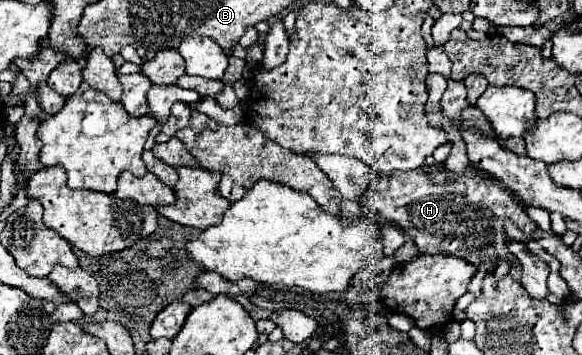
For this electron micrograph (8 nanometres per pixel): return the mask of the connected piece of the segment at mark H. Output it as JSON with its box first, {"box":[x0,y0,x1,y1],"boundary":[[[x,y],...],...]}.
{"box":[360,170,536,310],"boundary":[[[370,170],[372,182],[368,192],[360,196],[360,204],[376,210],[384,220],[394,220],[406,232],[406,236],[416,242],[422,254],[456,256],[478,266],[478,276],[470,282],[468,292],[456,304],[456,310],[464,310],[474,298],[478,298],[486,272],[490,272],[498,260],[508,260],[512,266],[518,264],[518,260],[514,260],[506,248],[506,232],[502,228],[504,220],[516,222],[524,234],[532,234],[536,230],[536,222],[512,200],[506,190],[480,178],[476,170],[466,174],[448,174],[448,184],[432,184],[428,174],[422,170],[398,170],[388,176]]]}

